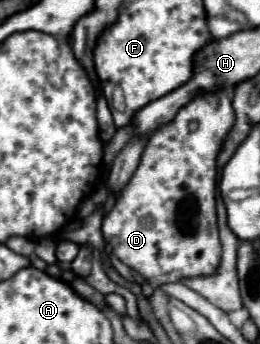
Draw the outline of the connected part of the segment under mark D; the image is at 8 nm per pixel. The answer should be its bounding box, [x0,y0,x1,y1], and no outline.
[102,89,234,287]

